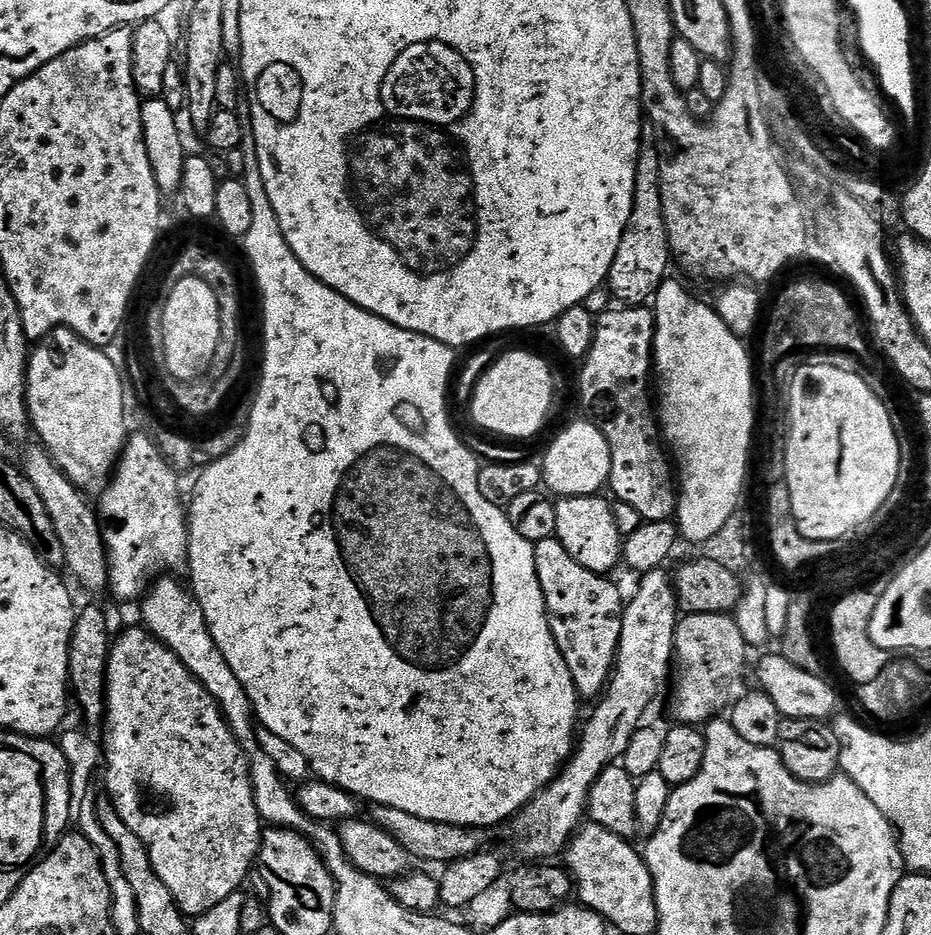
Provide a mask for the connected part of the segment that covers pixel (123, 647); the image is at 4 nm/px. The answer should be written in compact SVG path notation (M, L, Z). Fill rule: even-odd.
M137 626L128 628L120 637L118 635L111 641L109 650L108 668L105 670L105 714L102 721L104 728L104 740L102 739L103 763L108 763L108 789L107 795L112 804L118 810L122 822L142 838L146 850L150 854L150 862L162 882L166 882L166 890L174 896L174 902L179 906L185 917L195 918L206 914L206 910L214 910L218 902L230 898L230 894L241 891L245 886L244 879L248 871L253 871L260 853L260 839L262 833L262 821L258 814L258 806L254 802L254 790L252 789L252 775L248 769L248 756L244 753L244 745L234 738L231 726L220 712L220 707L215 698L206 690L206 686L176 655L165 646L162 641L152 635L147 628Z

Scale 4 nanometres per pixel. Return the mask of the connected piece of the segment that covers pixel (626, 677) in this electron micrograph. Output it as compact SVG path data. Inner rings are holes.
M655 568L653 572L645 572L639 577L640 585L636 593L624 606L624 617L622 618L622 634L616 651L616 663L612 675L608 681L608 687L595 701L596 709L588 720L588 725L583 725L578 736L578 743L567 764L563 765L562 771L557 775L548 787L533 798L527 806L520 809L511 821L512 840L516 843L516 852L524 862L544 862L547 856L556 856L565 851L569 840L576 834L576 829L581 827L588 810L588 795L594 786L594 782L613 762L619 761L624 755L630 738L636 729L645 723L644 715L648 707L656 700L660 692L660 686L674 664L674 653L676 651L676 625L678 623L678 601L676 599L676 586L671 575L667 576L664 568Z

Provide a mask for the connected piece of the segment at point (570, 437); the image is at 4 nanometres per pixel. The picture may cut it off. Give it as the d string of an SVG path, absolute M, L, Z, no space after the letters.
M591 422L572 424L565 432L556 436L556 441L548 448L542 459L542 480L549 493L557 497L594 496L600 487L608 484L610 474L610 445L600 433L600 429Z

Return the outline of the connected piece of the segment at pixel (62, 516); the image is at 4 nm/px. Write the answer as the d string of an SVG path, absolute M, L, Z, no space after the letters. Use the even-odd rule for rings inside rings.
M34 444L24 454L22 461L24 473L34 483L34 488L38 490L42 503L46 505L46 514L50 514L50 522L54 522L54 530L58 530L58 538L62 542L62 550L66 550L64 559L64 568L72 571L72 576L88 592L105 592L109 591L108 587L108 550L104 546L102 535L102 526L98 521L97 513L88 505L88 500L83 491L79 489L52 460L52 457L45 451L43 445Z

